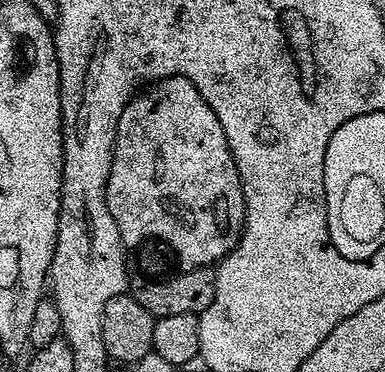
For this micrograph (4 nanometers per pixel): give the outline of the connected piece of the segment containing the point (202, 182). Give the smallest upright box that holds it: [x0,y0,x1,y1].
[107,76,245,270]

